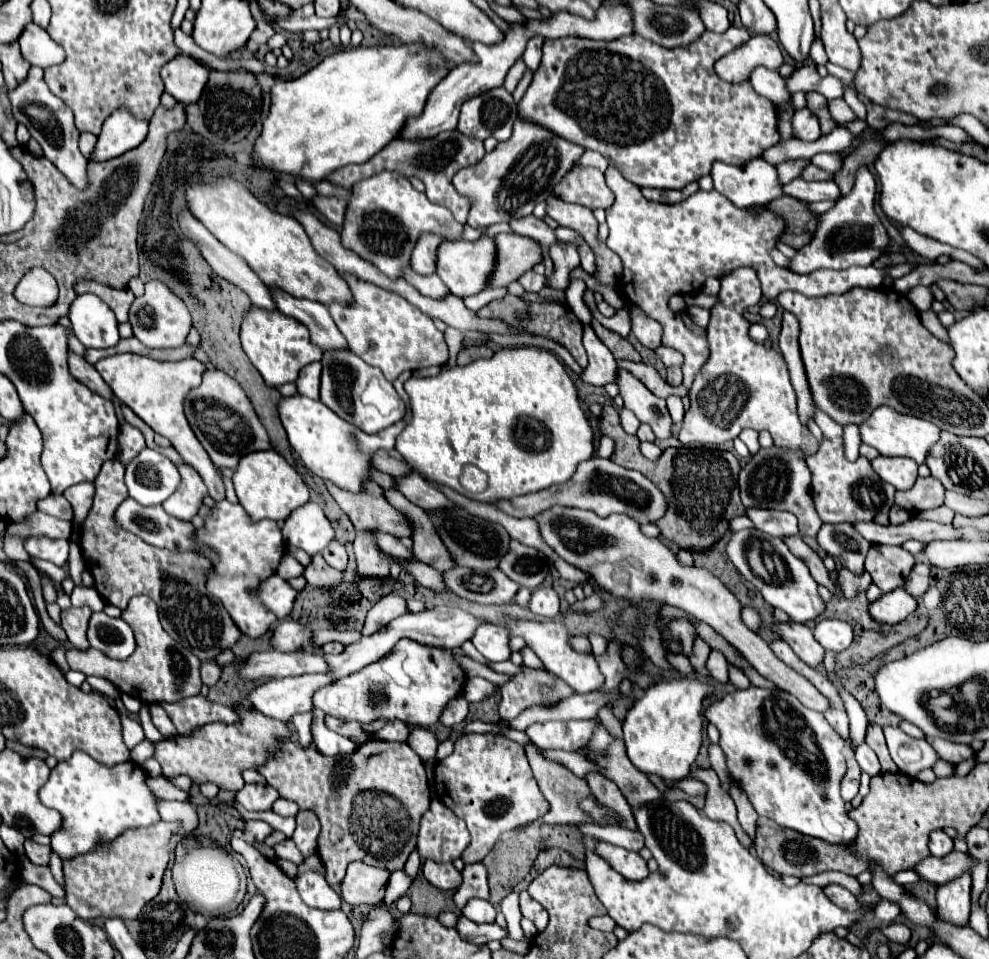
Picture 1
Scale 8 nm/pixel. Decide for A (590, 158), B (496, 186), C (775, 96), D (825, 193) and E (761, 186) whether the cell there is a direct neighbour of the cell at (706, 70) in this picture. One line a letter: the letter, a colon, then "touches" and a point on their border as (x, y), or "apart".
A: touches (599, 153)
B: touches (551, 130)
C: touches (770, 106)
D: apart
E: touches (731, 162)

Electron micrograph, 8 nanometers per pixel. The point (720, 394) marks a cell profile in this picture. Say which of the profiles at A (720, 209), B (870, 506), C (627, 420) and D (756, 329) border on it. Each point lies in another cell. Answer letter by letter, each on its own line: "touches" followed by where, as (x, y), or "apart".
A: touches (754, 274)
B: touches (814, 453)
C: apart
D: touches (752, 339)

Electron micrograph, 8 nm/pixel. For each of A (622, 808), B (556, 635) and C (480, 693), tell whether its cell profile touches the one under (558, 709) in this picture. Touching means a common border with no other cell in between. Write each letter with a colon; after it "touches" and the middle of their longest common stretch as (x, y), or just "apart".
A: apart
B: touches (586, 692)
C: apart

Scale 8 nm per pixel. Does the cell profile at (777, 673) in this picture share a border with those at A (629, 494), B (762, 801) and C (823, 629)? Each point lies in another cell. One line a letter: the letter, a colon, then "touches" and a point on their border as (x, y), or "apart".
A: touches (590, 512)
B: touches (799, 701)
C: apart

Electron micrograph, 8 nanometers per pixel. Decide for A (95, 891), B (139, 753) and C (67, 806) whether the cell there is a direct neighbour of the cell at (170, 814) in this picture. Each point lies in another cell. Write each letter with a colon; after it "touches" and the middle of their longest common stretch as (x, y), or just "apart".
A: touches (172, 821)
B: apart
C: touches (157, 810)

